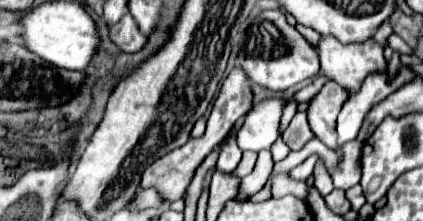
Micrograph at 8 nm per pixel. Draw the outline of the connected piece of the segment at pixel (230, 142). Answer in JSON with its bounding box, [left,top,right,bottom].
[217,130,243,172]

